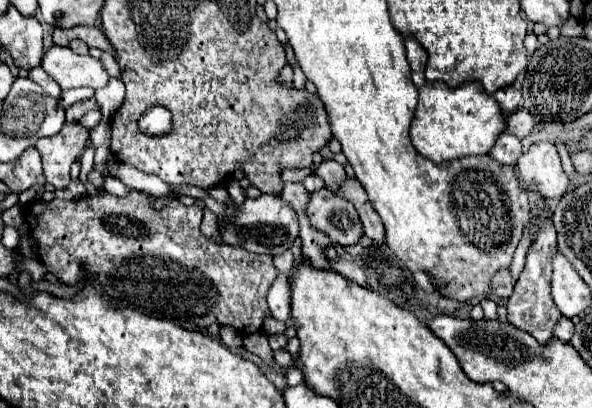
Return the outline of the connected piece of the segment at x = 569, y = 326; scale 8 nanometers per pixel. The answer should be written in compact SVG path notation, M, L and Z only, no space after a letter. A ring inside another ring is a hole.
M565 316L555 324L555 336L557 336L559 340L563 340L563 342L569 342L571 336L573 336L573 332L575 332L575 326L573 326L573 322L571 322L569 318L565 318Z

